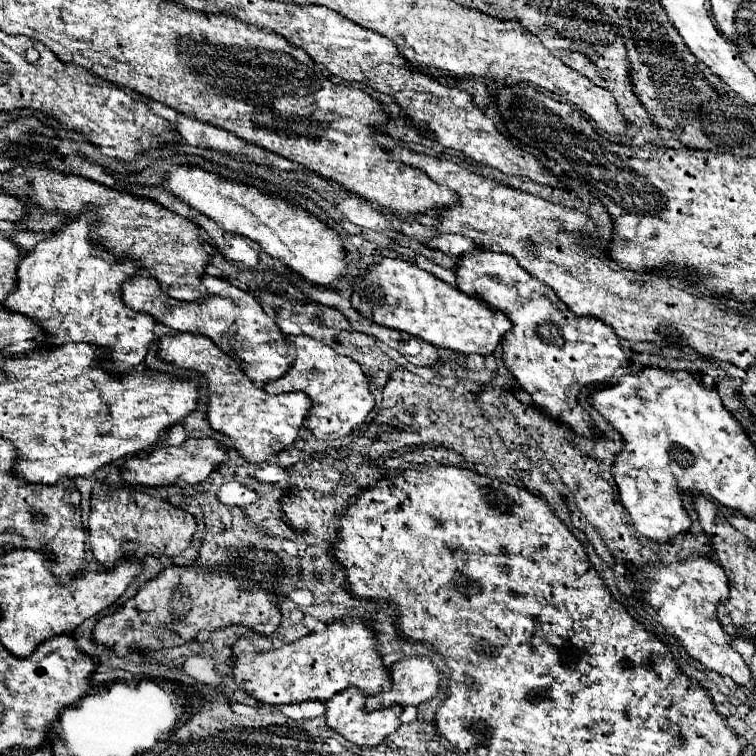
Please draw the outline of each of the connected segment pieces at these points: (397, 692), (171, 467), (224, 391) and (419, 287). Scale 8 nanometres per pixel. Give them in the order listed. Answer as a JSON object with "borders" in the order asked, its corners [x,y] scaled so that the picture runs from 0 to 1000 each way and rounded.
{"borders":[[[[533,869],[517,882],[520,909],[515,917],[488,919],[485,940],[517,933],[554,933],[581,914],[583,893],[567,869]]],[[[245,581],[237,591],[210,591],[202,599],[197,599],[194,607],[168,607],[163,615],[163,631],[173,642],[226,642],[226,639],[253,639],[261,642],[271,636],[284,620],[295,618],[300,612],[300,594],[287,581]]],[[[218,443],[210,448],[210,472],[231,480],[234,485],[258,488],[276,501],[276,562],[284,570],[303,575],[311,594],[329,612],[345,612],[382,591],[393,581],[403,560],[403,549],[409,549],[409,522],[398,522],[396,517],[356,522],[345,509],[335,507],[319,485],[313,485],[308,472],[298,470],[284,454],[279,454],[279,448],[271,448],[271,443]]],[[[507,343],[501,351],[488,353],[483,369],[467,382],[464,403],[488,425],[536,438],[575,459],[615,470],[649,470],[665,443],[676,435],[676,425],[663,411],[655,411],[639,398],[610,388],[604,380],[536,343]]]]}

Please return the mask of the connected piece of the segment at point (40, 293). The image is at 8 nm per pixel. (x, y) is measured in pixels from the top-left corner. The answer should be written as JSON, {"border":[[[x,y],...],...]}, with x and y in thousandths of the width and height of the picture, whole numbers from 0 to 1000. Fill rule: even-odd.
{"border":[[[112,274],[102,290],[91,290],[83,303],[73,306],[65,316],[57,316],[46,324],[41,335],[36,335],[22,356],[22,382],[7,396],[7,406],[15,411],[25,411],[49,422],[54,433],[65,440],[65,456],[81,454],[123,454],[131,459],[144,459],[144,475],[155,480],[157,493],[173,491],[181,485],[192,470],[197,456],[205,451],[205,422],[197,414],[171,409],[160,396],[160,377],[171,372],[187,351],[168,337],[149,337],[134,324],[126,324],[118,313],[123,295],[128,292],[128,274]]]}

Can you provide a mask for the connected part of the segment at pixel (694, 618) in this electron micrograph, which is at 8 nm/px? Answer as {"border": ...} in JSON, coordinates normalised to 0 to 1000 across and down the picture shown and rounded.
{"border":[[[917,737],[909,745],[864,745],[840,753],[837,763],[851,779],[853,808],[901,848],[909,866],[983,909],[983,893],[993,893],[993,888],[983,869],[967,856],[967,843],[956,835],[948,819],[948,803],[964,787],[964,766],[956,750],[935,737]]]}

